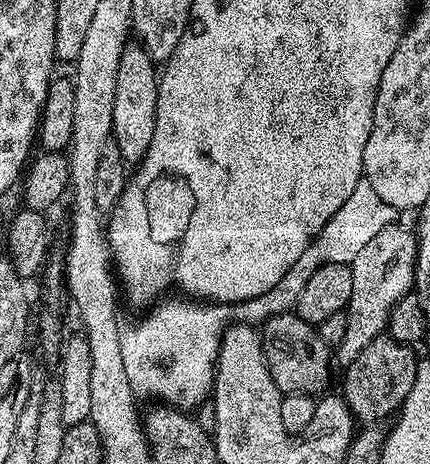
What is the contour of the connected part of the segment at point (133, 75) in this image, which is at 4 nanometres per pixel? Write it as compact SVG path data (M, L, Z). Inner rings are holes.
M137 43L127 44L120 55L116 93L112 99L112 141L118 146L123 162L137 163L146 153L154 130L159 80L155 62L147 56L146 50Z

